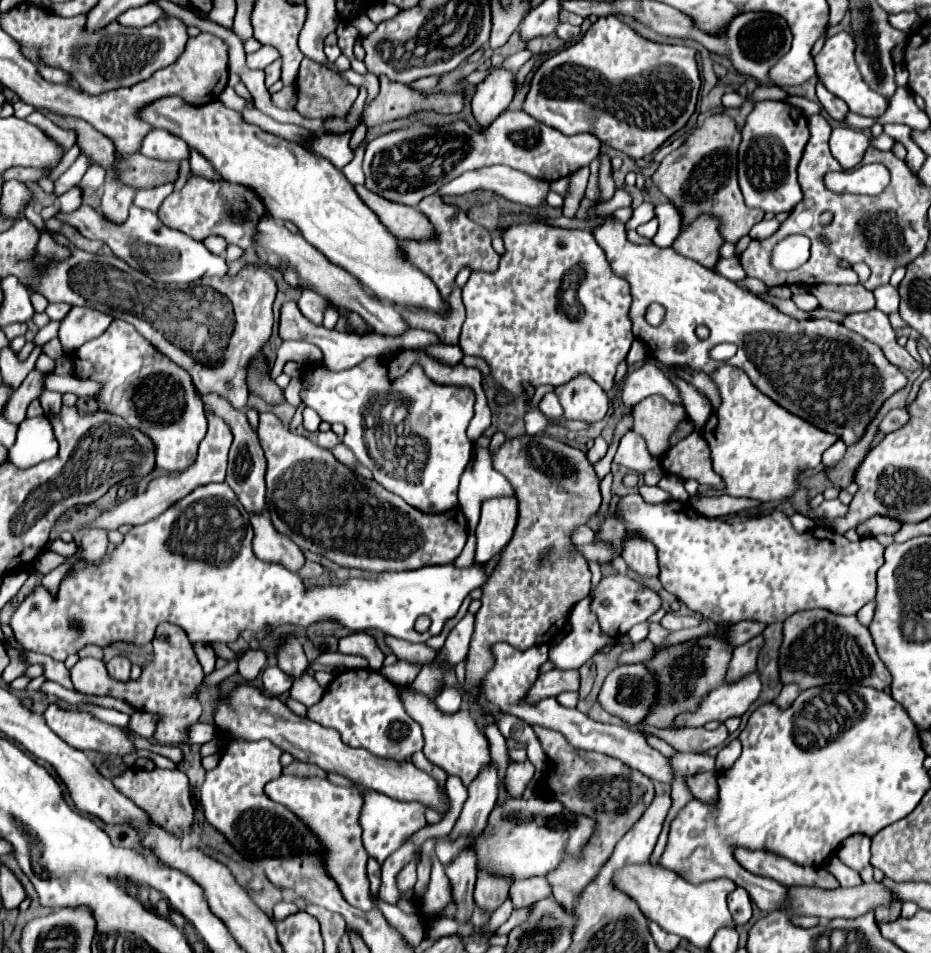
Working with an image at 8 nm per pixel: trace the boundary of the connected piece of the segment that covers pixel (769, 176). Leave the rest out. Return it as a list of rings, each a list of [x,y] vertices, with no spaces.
[[[778,100],[756,102],[746,118],[738,150],[738,178],[746,206],[778,214],[790,212],[802,200],[802,190],[796,182],[796,166],[808,136],[806,118],[798,108]]]

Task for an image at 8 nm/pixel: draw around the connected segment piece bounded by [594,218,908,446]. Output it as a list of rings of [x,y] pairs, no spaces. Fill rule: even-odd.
[[[608,218],[594,230],[594,236],[604,248],[612,270],[630,282],[634,336],[644,340],[650,354],[664,364],[688,364],[710,374],[724,362],[710,360],[708,350],[718,342],[732,342],[738,346],[738,352],[730,358],[730,364],[742,368],[762,394],[812,426],[838,436],[846,446],[864,438],[880,406],[908,384],[908,378],[890,364],[880,346],[838,322],[796,320],[672,248],[632,244],[626,238],[624,224],[616,218]],[[650,302],[660,302],[666,308],[666,318],[658,328],[648,326],[644,320]],[[698,324],[710,328],[708,340],[696,338],[694,330]],[[680,340],[686,344],[682,354],[674,348]]]

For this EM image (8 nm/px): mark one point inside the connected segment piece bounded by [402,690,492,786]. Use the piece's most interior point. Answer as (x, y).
(453, 741)

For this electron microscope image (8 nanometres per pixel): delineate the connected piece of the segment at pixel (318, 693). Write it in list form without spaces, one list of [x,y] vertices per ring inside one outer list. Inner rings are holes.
[[[304,674],[300,680],[296,680],[290,688],[290,698],[302,702],[306,708],[314,706],[324,694],[324,688],[308,674]]]

